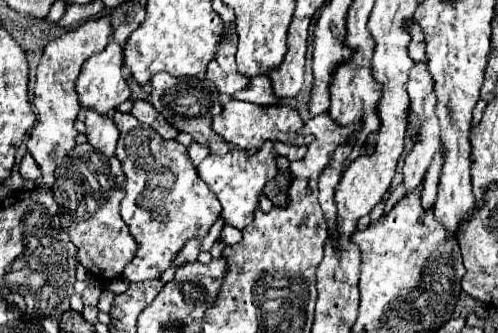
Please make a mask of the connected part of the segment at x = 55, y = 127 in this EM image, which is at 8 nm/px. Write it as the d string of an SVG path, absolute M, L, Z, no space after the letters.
M110 17L92 19L76 27L74 31L64 33L54 43L48 43L44 49L42 61L36 69L36 85L34 85L34 99L32 99L34 109L36 109L36 125L32 127L30 139L26 143L30 155L34 157L36 165L42 171L42 179L34 181L36 189L54 185L54 169L64 161L64 157L76 145L78 131L74 129L74 121L80 111L80 105L78 105L78 97L74 91L74 81L84 61L88 61L94 53L106 49L110 33L112 33Z

